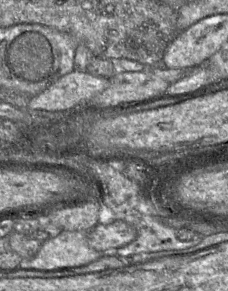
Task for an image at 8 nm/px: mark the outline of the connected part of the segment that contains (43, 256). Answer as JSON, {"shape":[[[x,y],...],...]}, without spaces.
{"shape":[[[62,231],[42,242],[38,253],[30,260],[22,260],[19,268],[53,271],[87,265],[103,253],[88,243],[88,232]]]}

